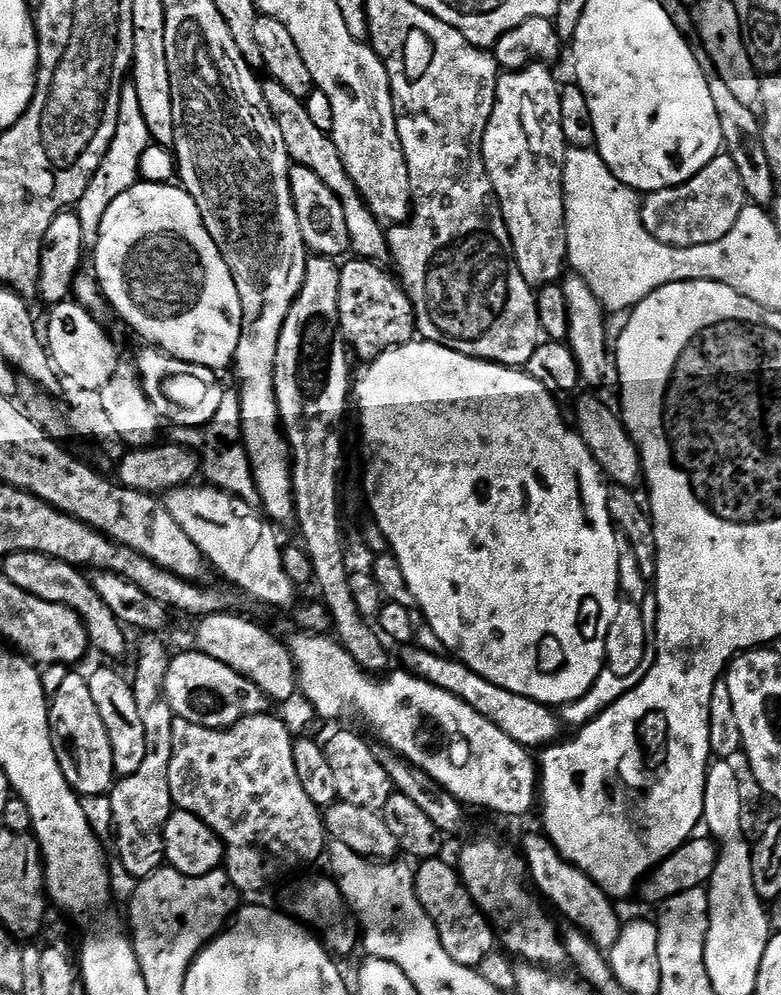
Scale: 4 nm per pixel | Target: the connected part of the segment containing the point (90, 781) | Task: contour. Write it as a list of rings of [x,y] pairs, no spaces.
[[[80,670],[69,671],[68,677],[62,682],[61,688],[58,689],[58,694],[50,697],[48,706],[48,721],[52,727],[52,745],[56,747],[56,757],[62,766],[62,774],[68,780],[68,785],[76,791],[77,796],[83,798],[88,796],[107,796],[111,793],[114,787],[114,781],[117,779],[116,771],[114,770],[114,750],[110,750],[110,734],[106,734],[106,725],[102,723],[102,714],[98,714],[98,705],[94,703],[94,698],[90,694],[90,686],[88,685],[88,676],[85,673],[76,672]]]

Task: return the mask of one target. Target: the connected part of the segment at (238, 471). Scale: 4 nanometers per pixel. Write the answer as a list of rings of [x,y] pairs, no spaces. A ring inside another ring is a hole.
[[[225,389],[217,413],[203,427],[173,427],[171,431],[173,443],[184,446],[197,454],[201,462],[203,479],[206,478],[205,481],[209,485],[220,488],[248,504],[259,503],[252,467],[249,466],[248,455],[241,438],[241,402],[237,389]]]

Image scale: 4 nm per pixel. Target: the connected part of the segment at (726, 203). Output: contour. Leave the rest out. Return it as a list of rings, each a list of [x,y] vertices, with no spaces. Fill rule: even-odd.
[[[726,154],[715,156],[705,168],[698,170],[690,182],[666,190],[649,192],[639,205],[640,217],[648,233],[658,242],[675,248],[706,246],[718,242],[734,229],[738,216],[749,203],[738,166]]]

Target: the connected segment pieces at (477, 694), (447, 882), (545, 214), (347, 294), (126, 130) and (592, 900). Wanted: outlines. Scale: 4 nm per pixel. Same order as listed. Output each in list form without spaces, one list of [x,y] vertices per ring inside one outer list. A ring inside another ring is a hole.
[[[409,646],[404,652],[403,667],[413,676],[462,698],[466,706],[474,706],[474,710],[478,710],[482,718],[494,722],[494,726],[498,726],[502,734],[514,738],[514,742],[518,742],[523,748],[540,750],[561,739],[562,721],[549,705],[539,704],[530,698],[522,698],[522,694],[510,694],[510,690],[502,690],[502,686],[494,686],[494,682],[486,682],[482,674],[474,674],[474,670],[467,668],[459,658],[430,654],[430,650]]]
[[[444,858],[425,860],[415,869],[418,902],[436,924],[442,946],[454,962],[467,968],[479,969],[482,958],[494,951],[498,936],[487,916],[470,898],[466,886],[460,881],[460,873],[444,861]],[[420,867],[420,868],[419,868]]]
[[[547,63],[527,64],[513,72],[501,71],[498,90],[486,134],[481,140],[482,154],[486,162],[486,174],[494,186],[494,194],[500,203],[502,218],[510,234],[512,253],[522,278],[539,290],[547,284],[555,284],[565,275],[568,259],[568,239],[564,221],[564,154],[566,143],[562,132],[561,85],[556,85]]]
[[[345,259],[343,261],[345,264],[339,265],[338,318],[340,319],[340,335],[344,337],[345,345],[354,353],[355,359],[357,356],[358,359],[364,360],[363,362],[371,362],[378,359],[386,350],[412,343],[417,335],[416,315],[408,293],[404,291],[401,281],[395,275],[388,276],[384,266],[375,260],[351,259]]]
[[[131,82],[125,83],[120,95],[118,110],[118,130],[114,130],[114,142],[110,142],[110,150],[106,150],[106,158],[102,158],[102,166],[90,178],[90,186],[86,186],[86,194],[74,205],[76,217],[82,222],[82,238],[85,249],[95,249],[98,242],[98,230],[102,230],[102,217],[114,203],[118,194],[126,194],[141,179],[139,162],[142,154],[153,143],[150,130],[146,126],[146,118],[142,118],[142,102],[138,102],[138,90]]]
[[[541,833],[532,834],[525,838],[521,846],[522,856],[531,880],[535,889],[539,890],[552,902],[553,906],[568,920],[573,927],[579,928],[581,931],[587,933],[590,939],[601,948],[601,951],[609,951],[614,942],[618,940],[618,934],[622,927],[622,919],[620,920],[617,912],[614,910],[615,904],[611,897],[598,887],[595,882],[589,878],[584,872],[574,867],[568,860],[562,859],[557,850],[551,843],[549,843],[546,836]]]

